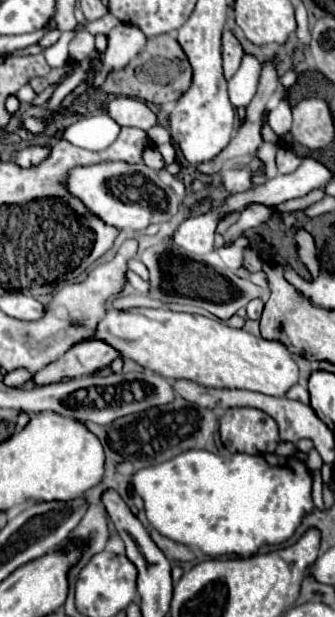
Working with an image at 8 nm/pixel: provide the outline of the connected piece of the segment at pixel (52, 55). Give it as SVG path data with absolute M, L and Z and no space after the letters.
M62 32L60 40L54 46L44 49L45 60L52 68L60 67L64 62L68 62L68 42L70 40L72 40L72 32Z

